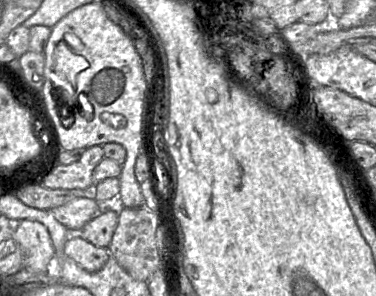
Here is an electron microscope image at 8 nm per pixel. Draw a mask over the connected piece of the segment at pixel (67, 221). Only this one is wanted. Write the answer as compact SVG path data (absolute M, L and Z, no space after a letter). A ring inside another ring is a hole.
M92 197L75 198L64 205L50 209L55 219L68 229L82 229L98 214L98 203Z

